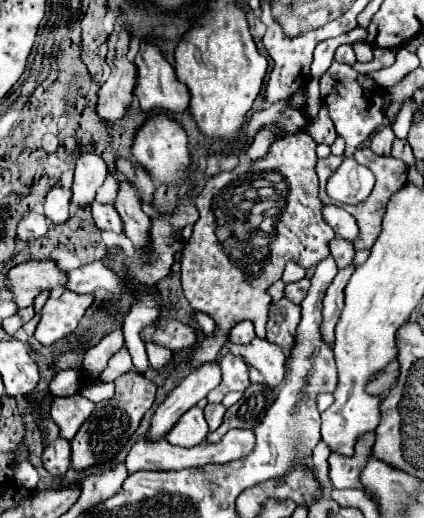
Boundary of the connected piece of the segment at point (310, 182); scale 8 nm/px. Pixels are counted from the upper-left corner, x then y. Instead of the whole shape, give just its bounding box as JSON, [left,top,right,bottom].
[181,133,335,367]

